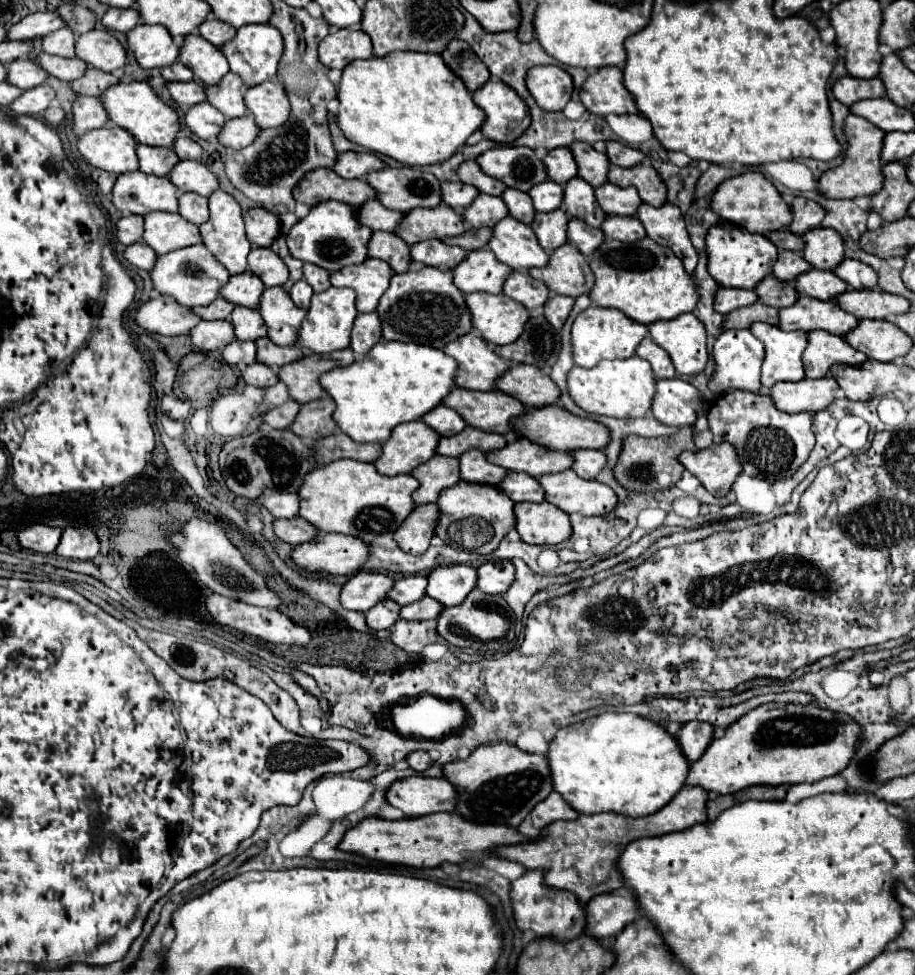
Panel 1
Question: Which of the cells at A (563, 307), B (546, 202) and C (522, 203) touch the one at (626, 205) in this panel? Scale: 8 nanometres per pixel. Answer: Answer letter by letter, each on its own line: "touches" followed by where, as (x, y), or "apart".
A: apart
B: apart
C: apart

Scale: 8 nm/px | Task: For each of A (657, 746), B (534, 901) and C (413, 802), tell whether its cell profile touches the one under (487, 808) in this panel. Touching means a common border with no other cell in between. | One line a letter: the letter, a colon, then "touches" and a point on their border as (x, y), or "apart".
A: touches (549, 772)
B: apart
C: touches (454, 788)

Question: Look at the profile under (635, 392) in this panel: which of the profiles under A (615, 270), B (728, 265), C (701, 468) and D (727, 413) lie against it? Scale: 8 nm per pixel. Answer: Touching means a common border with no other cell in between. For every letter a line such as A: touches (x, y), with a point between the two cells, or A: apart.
A: apart
B: apart
C: apart
D: apart

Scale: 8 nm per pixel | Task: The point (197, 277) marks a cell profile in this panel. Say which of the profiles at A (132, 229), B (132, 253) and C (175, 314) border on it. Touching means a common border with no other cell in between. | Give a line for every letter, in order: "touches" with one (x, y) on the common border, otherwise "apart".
A: apart
B: touches (154, 263)
C: touches (175, 299)

